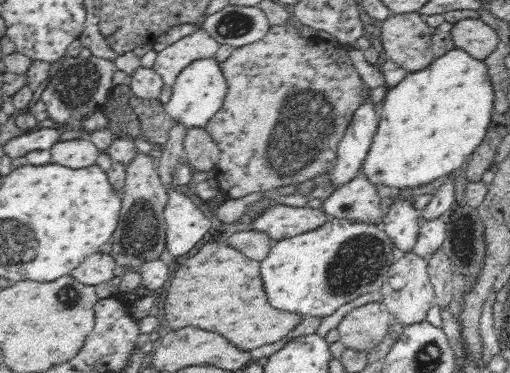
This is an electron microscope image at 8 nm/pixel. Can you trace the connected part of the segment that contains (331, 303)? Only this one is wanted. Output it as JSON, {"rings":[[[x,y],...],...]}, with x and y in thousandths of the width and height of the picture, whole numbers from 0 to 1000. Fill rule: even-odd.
{"rings":[[[643,582],[631,609],[541,646],[529,665],[510,705],[524,812],[592,850],[651,845],[665,823],[749,769],[773,700],[773,668],[749,609]]]}

